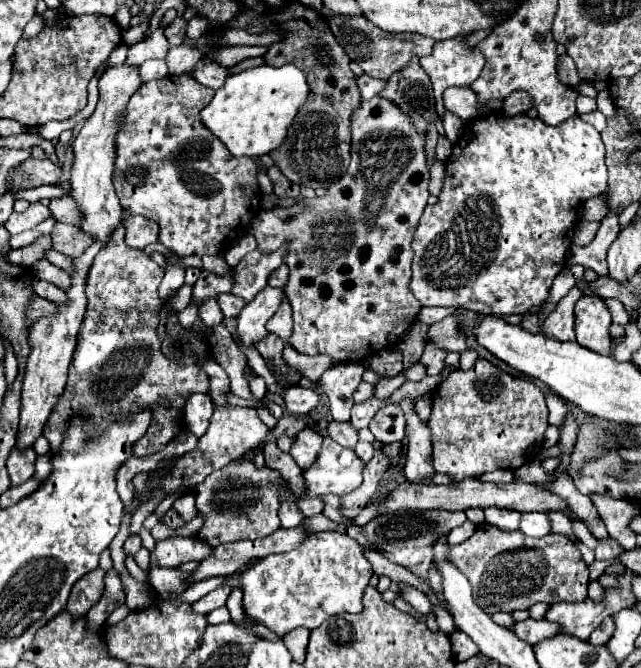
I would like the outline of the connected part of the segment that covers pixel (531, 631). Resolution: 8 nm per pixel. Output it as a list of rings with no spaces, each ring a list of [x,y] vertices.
[[[527,618],[523,622],[513,622],[509,626],[509,630],[521,640],[525,640],[529,644],[537,644],[543,638],[555,636],[559,632],[559,626],[551,624],[547,620],[531,620],[531,618]]]

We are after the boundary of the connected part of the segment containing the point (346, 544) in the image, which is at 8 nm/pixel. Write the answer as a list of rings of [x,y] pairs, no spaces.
[[[341,532],[309,534],[307,540],[291,552],[265,556],[239,574],[243,610],[249,620],[285,638],[299,626],[313,630],[333,614],[359,612],[363,608],[361,596],[371,576],[373,568],[353,538]]]

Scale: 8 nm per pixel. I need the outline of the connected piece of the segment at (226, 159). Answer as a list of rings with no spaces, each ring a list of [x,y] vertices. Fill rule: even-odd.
[[[189,74],[165,76],[141,84],[131,96],[125,112],[119,116],[119,132],[115,136],[115,172],[113,184],[123,210],[141,214],[159,224],[157,242],[177,256],[223,254],[241,234],[247,232],[253,216],[261,210],[261,194],[257,184],[255,160],[235,158],[221,140],[215,140],[203,124],[199,124],[199,108],[211,102],[215,92]]]

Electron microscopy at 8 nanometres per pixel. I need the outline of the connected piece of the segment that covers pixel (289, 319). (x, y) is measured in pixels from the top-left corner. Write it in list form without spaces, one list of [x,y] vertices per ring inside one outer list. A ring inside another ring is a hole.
[[[287,298],[281,302],[279,310],[267,322],[267,330],[273,332],[273,334],[277,334],[285,342],[289,340],[291,330],[293,330],[293,316],[291,316],[291,304],[289,304]]]

